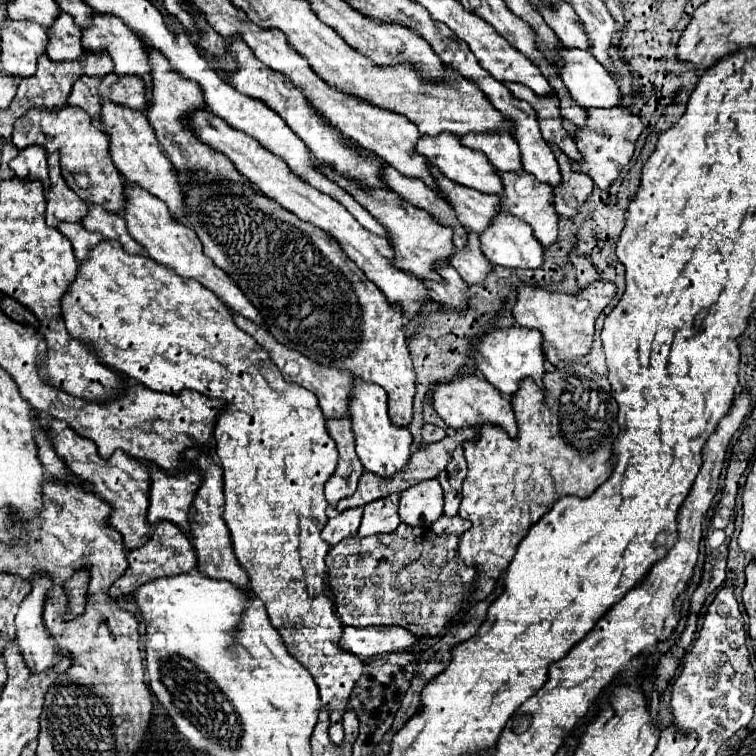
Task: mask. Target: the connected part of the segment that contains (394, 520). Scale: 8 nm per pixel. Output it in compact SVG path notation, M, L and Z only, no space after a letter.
M392 494L388 498L380 498L376 502L366 504L358 536L372 536L372 534L394 532L398 528L398 524L400 524L398 498L400 498L398 494Z

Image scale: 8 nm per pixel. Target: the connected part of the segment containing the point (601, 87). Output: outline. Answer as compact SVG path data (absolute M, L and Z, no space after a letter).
M562 50L564 68L560 76L570 96L584 108L614 108L620 106L622 94L612 74L584 50Z

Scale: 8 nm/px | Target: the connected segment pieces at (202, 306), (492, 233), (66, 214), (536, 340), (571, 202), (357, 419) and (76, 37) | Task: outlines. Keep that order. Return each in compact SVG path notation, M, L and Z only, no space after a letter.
M102 240L100 246L90 252L88 260L80 264L76 280L62 298L62 316L72 338L92 344L92 352L102 364L124 372L150 390L178 394L188 388L208 398L226 400L214 426L214 438L218 442L216 454L224 470L222 518L230 530L234 554L248 572L252 592L264 602L270 622L280 632L288 652L314 676L322 706L330 714L330 740L342 744L342 716L356 680L364 672L364 662L340 648L344 626L328 588L324 558L330 546L320 538L320 532L328 522L324 482L336 470L338 450L326 430L326 418L318 406L316 394L286 382L268 352L234 324L228 306L208 288L200 286L196 280L180 278L174 270L152 262L148 256L128 254L112 240Z
M504 212L492 220L492 226L480 234L484 256L504 268L542 268L544 248L532 234L532 228Z
M56 152L48 156L48 170L50 192L46 194L46 224L56 228L60 222L82 222L82 218L88 214L88 206L64 182Z
M520 326L494 330L480 340L474 354L476 366L484 374L484 378L506 396L514 396L524 378L532 378L540 388L544 388L542 376L546 372L546 358L542 350L542 334L538 330L528 330Z
M554 150L554 154L562 172L562 184L554 188L554 206L560 216L574 218L580 212L580 206L584 206L590 198L594 182L586 174L576 172L572 168L572 160L562 150Z
M356 380L354 382L354 396L350 400L350 416L352 416L352 430L356 436L356 454L366 472L372 472L380 478L390 478L400 472L410 456L412 456L412 434L408 428L396 428L388 416L388 398L386 392L370 382Z
M60 12L58 20L52 24L48 34L50 42L46 56L52 62L74 61L86 54L82 48L82 28L76 26L76 22L72 22L70 14Z

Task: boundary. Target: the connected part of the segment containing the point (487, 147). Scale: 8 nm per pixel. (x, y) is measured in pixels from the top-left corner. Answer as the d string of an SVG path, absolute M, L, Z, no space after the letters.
M466 134L460 142L472 150L480 150L488 156L492 166L500 172L520 172L520 148L510 134Z

